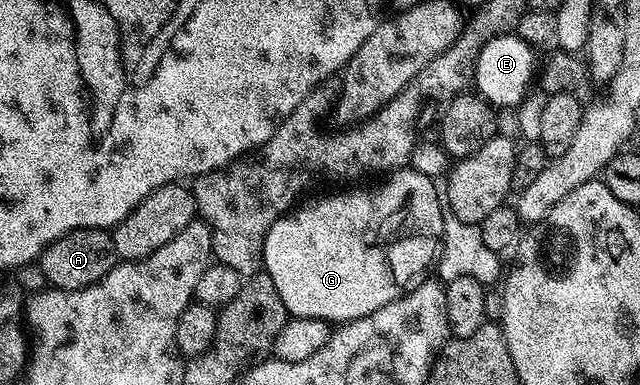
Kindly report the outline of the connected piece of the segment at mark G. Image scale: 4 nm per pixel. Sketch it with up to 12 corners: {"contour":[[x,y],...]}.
{"contour":[[436,179],[283,214],[262,269],[293,318],[352,322],[425,280]]}

